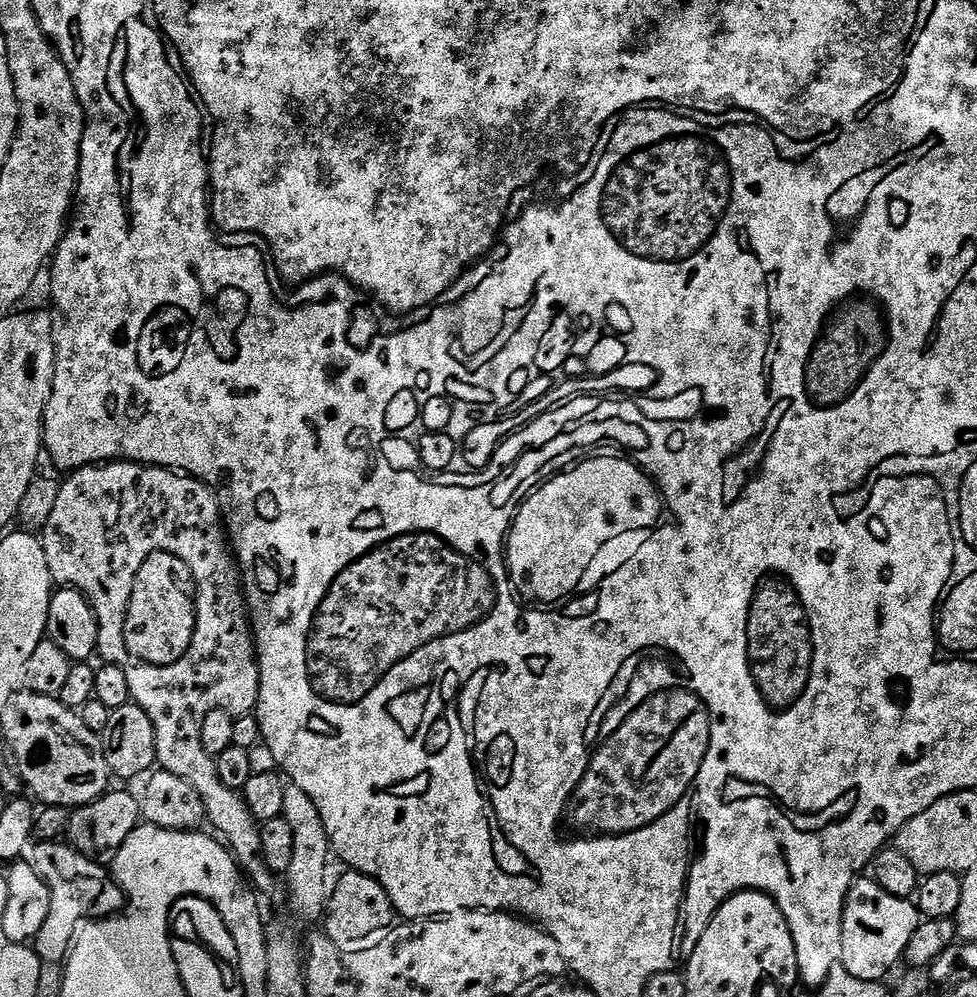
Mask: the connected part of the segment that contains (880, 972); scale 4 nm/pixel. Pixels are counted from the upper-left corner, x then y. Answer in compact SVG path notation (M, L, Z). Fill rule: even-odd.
M871 878L857 879L844 903L840 964L859 980L883 981L883 976L904 960L904 952L910 946L910 938L914 938L914 930L918 930L921 919L919 907L911 899L886 894L886 890Z

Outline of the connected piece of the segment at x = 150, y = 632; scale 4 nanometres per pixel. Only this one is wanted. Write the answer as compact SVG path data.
M155 552L136 573L124 620L124 637L132 657L146 664L172 665L188 652L196 633L198 588L186 562L169 552Z

